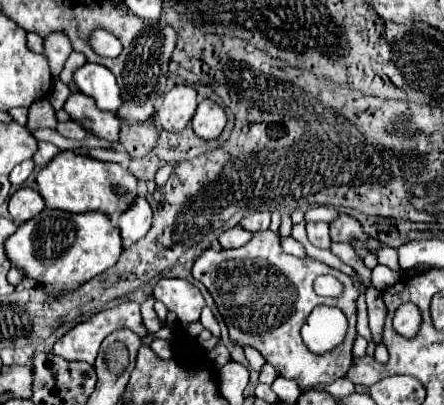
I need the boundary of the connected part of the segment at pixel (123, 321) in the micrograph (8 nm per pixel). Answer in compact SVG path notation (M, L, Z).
M121 302L115 308L107 308L107 310L101 310L101 312L93 314L89 320L83 320L73 330L69 330L65 336L61 336L55 342L55 346L53 346L51 352L57 354L57 356L61 356L61 358L65 358L65 360L85 360L85 362L93 364L103 338L109 336L115 330L121 330L121 328L129 328L129 330L135 330L135 334L139 334L139 336L147 336L147 328L145 328L143 318L141 318L139 302Z

